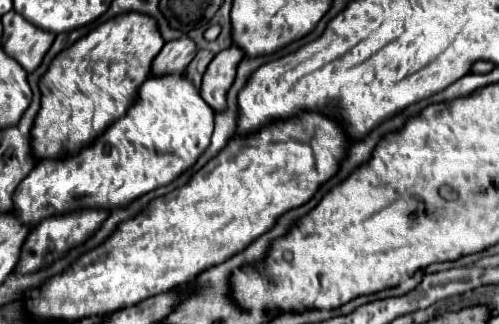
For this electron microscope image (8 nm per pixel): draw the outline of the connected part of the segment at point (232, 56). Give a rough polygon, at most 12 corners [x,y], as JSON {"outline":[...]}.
{"outline":[[219,52],[203,74],[199,92],[215,112],[227,110],[227,90],[243,52]]}

